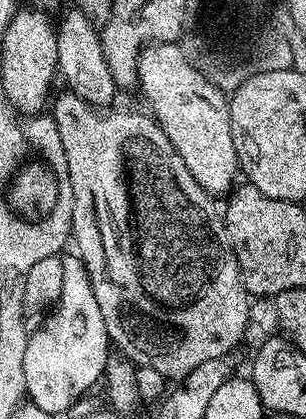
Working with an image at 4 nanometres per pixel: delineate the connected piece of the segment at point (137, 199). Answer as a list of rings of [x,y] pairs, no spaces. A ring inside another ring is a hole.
[[[63,91],[58,98],[55,96],[52,101],[52,116],[56,123],[56,131],[60,131],[60,143],[64,143],[64,155],[68,159],[68,171],[70,182],[74,188],[74,206],[72,207],[72,241],[78,244],[77,256],[81,257],[84,267],[88,271],[88,279],[92,283],[92,289],[96,295],[96,303],[100,303],[100,313],[104,315],[104,327],[108,331],[111,342],[118,345],[119,350],[133,354],[139,362],[151,365],[162,377],[174,377],[181,379],[186,377],[200,363],[208,363],[208,359],[225,357],[232,353],[242,341],[246,333],[246,324],[250,321],[250,304],[252,298],[247,293],[238,260],[234,254],[234,248],[230,242],[230,236],[226,230],[226,219],[220,205],[217,205],[215,198],[184,167],[184,159],[178,154],[178,149],[172,147],[166,132],[162,126],[154,120],[149,112],[133,113],[130,109],[114,109],[115,107],[102,108],[88,104],[83,97]]]

